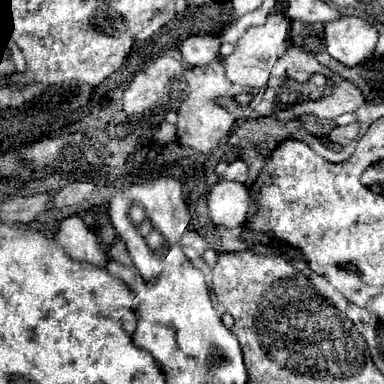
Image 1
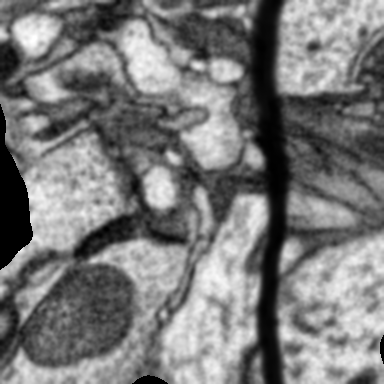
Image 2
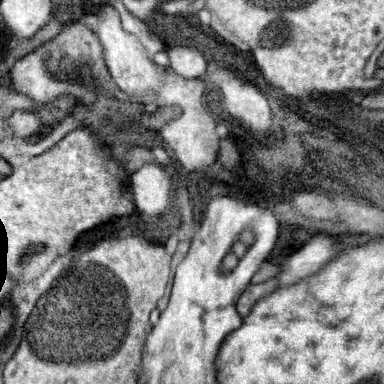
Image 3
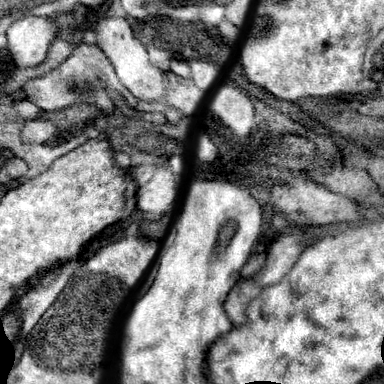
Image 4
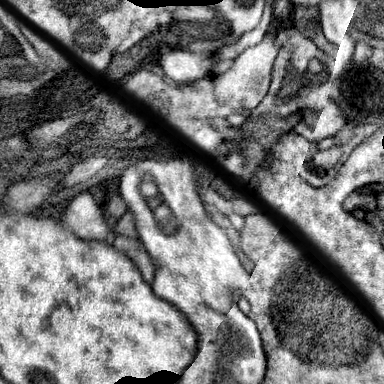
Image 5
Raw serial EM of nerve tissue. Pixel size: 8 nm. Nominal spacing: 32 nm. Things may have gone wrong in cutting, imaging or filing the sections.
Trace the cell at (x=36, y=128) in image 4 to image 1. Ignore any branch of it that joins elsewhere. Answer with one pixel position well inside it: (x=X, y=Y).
(x=345, y=135)

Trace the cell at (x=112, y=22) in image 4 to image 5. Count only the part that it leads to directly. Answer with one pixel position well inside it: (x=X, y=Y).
(x=248, y=80)

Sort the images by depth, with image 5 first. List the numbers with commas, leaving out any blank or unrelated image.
5, 1, 3, 2, 4

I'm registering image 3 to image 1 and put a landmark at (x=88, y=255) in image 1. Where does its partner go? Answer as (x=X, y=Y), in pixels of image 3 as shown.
(x=301, y=271)

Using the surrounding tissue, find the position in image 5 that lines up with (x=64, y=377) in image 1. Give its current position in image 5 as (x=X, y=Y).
(x=77, y=367)

